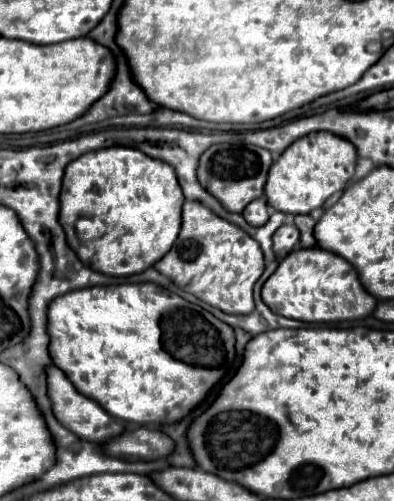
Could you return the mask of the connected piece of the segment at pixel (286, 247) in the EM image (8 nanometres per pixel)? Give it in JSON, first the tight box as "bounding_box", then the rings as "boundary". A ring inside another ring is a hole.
{"bounding_box":[273,225,299,259],"boundary":[[[283,225],[275,231],[275,237],[273,237],[273,251],[279,259],[287,257],[299,243],[299,229],[295,225]]]}

